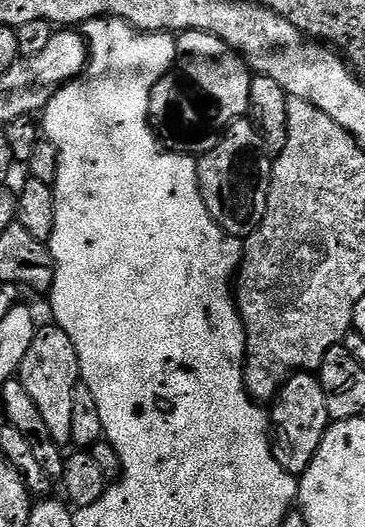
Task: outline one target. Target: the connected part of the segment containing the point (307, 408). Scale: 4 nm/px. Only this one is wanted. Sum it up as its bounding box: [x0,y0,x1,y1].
[268,372,332,477]

